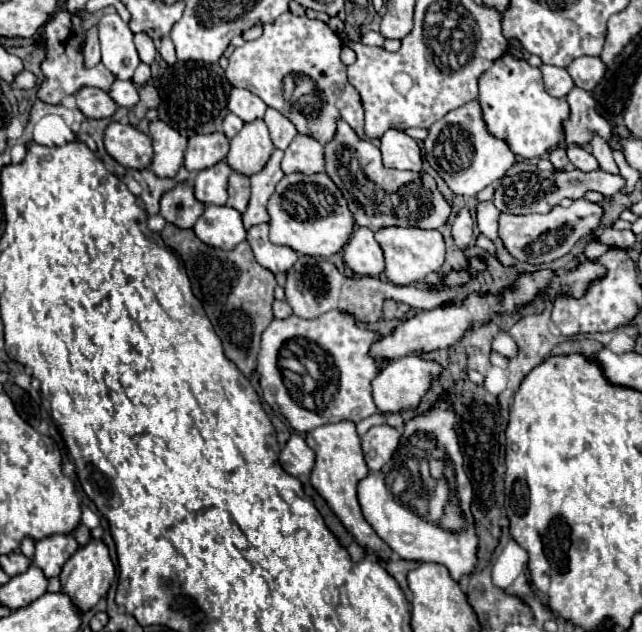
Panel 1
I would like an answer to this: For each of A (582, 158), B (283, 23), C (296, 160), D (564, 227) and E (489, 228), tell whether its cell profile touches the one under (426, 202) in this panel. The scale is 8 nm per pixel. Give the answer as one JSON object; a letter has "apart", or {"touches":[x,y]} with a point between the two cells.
{"A":"apart","B":{"touches":[346,123]},"C":{"touches":[323,158]},"D":"apart","E":"apart"}

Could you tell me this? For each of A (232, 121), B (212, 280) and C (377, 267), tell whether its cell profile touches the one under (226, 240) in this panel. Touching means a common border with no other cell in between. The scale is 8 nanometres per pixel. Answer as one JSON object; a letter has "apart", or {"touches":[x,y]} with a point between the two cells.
{"A":"apart","B":{"touches":[213,245]},"C":"apart"}

